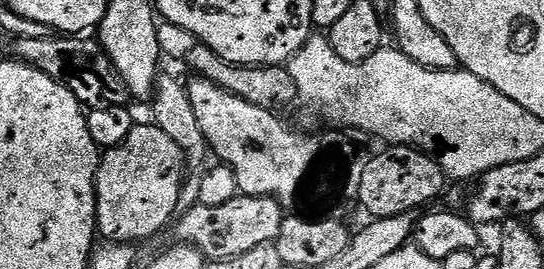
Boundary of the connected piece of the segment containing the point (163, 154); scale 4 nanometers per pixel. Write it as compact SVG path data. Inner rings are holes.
M137 123L130 130L126 142L122 142L117 148L107 149L100 157L100 168L96 171L96 227L99 235L108 242L132 244L136 240L148 240L155 232L162 231L168 223L171 225L177 215L176 207L180 204L184 168L186 169L186 157L174 138L170 138L155 123Z

